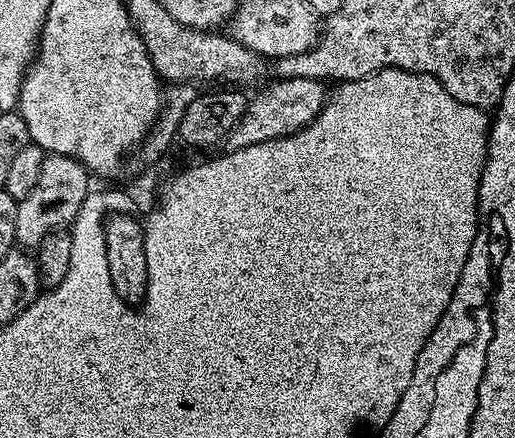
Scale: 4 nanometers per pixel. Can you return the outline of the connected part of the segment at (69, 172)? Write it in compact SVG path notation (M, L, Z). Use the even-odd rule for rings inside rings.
M45 153L42 172L38 175L38 184L34 192L30 192L30 196L19 199L16 203L17 241L36 248L47 233L73 223L78 216L79 208L82 207L82 202L86 200L90 191L88 177L90 177L90 171L79 158L71 154Z

